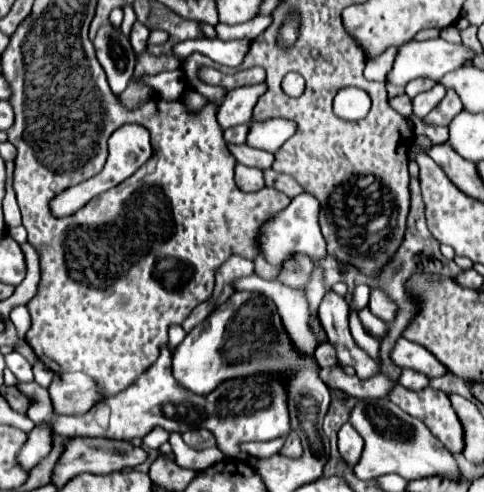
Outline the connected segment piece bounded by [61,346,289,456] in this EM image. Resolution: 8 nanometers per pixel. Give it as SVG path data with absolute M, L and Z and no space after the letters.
M167 346L161 348L161 356L153 362L131 388L119 392L119 396L109 396L103 402L109 408L107 422L97 422L95 410L81 416L63 416L63 436L111 436L117 440L143 438L153 426L161 426L167 432L187 432L195 428L207 428L217 438L219 450L225 456L237 456L241 442L267 442L289 434L289 412L285 402L285 392L279 386L281 380L275 376L251 376L235 378L223 382L215 392L207 396L193 396L179 388L171 376L171 354Z

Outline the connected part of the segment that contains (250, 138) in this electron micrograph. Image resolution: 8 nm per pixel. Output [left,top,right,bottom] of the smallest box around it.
[247,118,295,152]

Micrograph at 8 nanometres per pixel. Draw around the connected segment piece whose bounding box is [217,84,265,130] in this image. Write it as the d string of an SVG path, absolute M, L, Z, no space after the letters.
M265 84L255 86L241 86L235 90L229 90L223 104L217 108L217 120L219 126L231 128L237 124L245 124L251 120L251 110L257 102L257 98L265 92Z

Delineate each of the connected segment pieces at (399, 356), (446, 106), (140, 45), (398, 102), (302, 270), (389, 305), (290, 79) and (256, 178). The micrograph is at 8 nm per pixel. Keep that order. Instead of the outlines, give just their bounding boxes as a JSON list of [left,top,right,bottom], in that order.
[[391,338,447,378],[423,88,463,126],[129,22,151,56],[389,94,411,116],[279,256,313,288],[368,286,399,324],[282,72,305,97],[235,162,265,192]]

